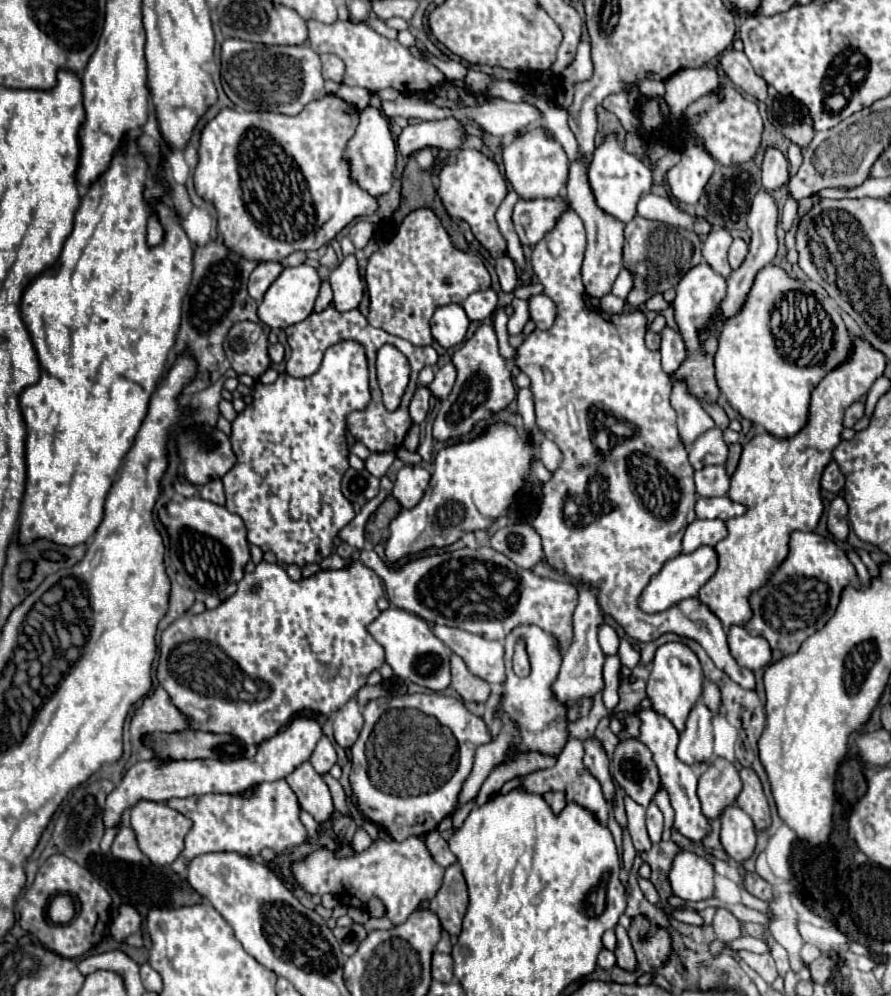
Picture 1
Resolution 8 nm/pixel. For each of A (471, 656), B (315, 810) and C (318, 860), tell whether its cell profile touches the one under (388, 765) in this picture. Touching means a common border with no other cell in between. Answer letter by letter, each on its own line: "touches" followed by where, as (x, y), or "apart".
A: apart
B: apart
C: touches (407, 838)

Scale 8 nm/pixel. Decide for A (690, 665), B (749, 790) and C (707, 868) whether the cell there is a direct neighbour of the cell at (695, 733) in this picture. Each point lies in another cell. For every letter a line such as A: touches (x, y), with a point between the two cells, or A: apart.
A: touches (689, 713)
B: apart
C: apart

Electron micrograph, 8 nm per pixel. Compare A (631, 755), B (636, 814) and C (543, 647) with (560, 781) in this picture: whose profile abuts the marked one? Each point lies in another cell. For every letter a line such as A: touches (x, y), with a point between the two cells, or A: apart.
A: apart
B: apart
C: touches (563, 745)

